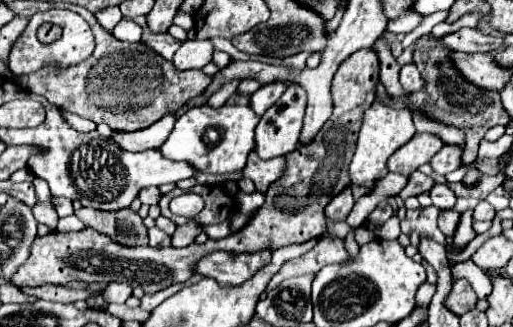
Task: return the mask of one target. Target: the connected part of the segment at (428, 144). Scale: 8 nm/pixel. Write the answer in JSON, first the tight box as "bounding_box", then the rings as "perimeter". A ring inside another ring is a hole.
{"bounding_box":[389,133,445,177],"perimeter":[[[417,133],[411,141],[407,141],[403,147],[397,149],[397,153],[389,161],[389,171],[401,173],[409,177],[415,169],[429,163],[431,157],[443,147],[445,143],[437,135]]]}

